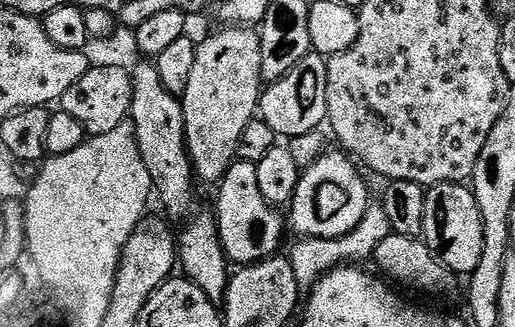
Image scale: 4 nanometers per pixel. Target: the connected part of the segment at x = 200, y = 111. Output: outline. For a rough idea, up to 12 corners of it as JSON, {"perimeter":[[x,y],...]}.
{"perimeter":[[251,27],[198,42],[183,96],[200,182],[223,180],[256,120]]}

